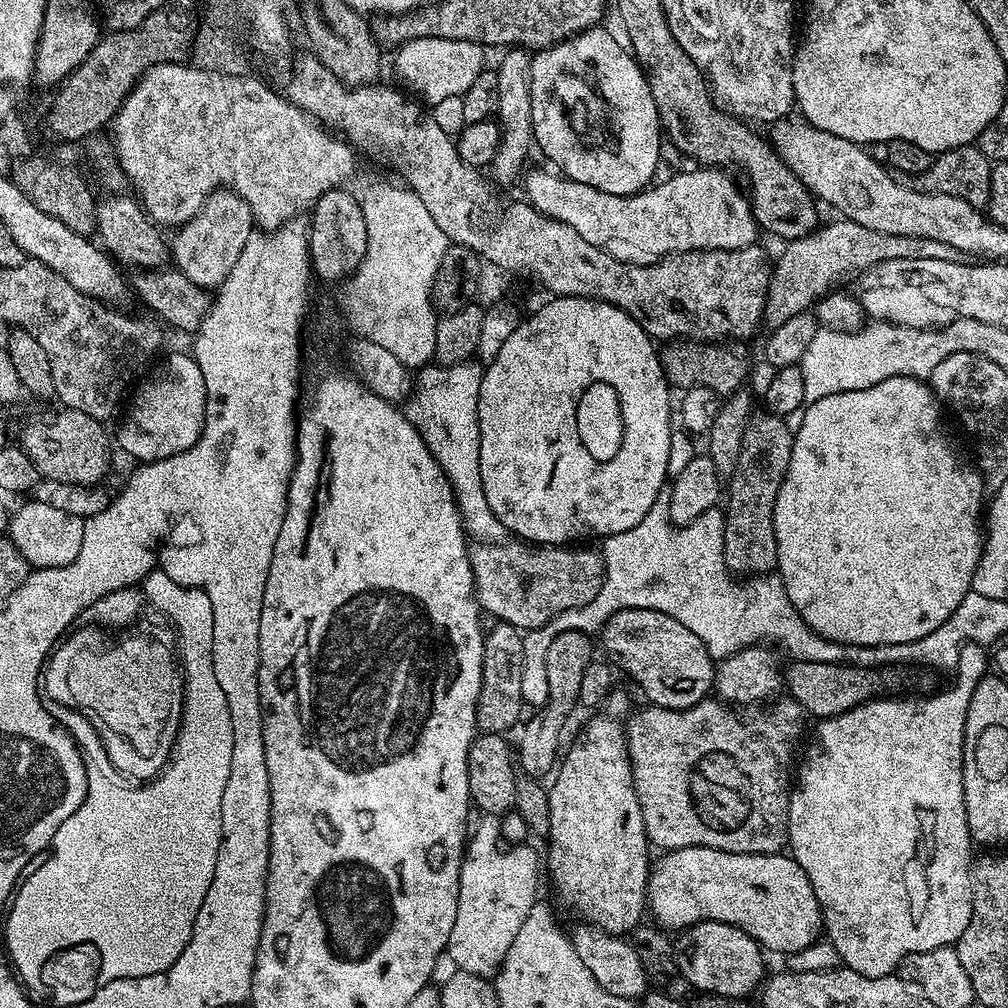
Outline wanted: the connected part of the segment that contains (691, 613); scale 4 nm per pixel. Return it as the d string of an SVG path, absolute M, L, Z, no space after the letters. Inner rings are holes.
M661 494L654 502L654 506L650 506L646 518L642 518L642 522L634 526L634 530L603 537L602 544L604 544L604 548L602 547L604 577L598 594L590 598L586 606L566 610L541 628L530 628L523 633L522 698L529 709L540 709L547 702L549 682L546 679L546 654L554 638L564 631L599 633L607 620L620 610L637 608L661 611L670 615L699 637L699 641L706 646L706 650L716 662L741 652L743 648L777 646L776 644L780 644L781 653L788 652L789 661L795 662L804 656L810 656L810 646L804 642L798 624L804 619L802 614L792 616L792 611L796 608L788 602L782 578L778 574L761 574L736 579L733 573L724 567L724 512L719 507L706 510L706 514L702 514L694 522L677 526L668 519L668 496Z

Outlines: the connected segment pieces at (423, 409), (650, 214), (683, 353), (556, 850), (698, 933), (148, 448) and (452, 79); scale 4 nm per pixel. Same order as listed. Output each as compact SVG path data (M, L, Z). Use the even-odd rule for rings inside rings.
M480 362L425 366L419 369L414 376L412 395L408 397L402 411L404 417L416 427L430 454L434 454L438 466L442 466L446 478L452 483L465 533L476 542L500 542L505 539L506 530L502 522L494 518L490 502L486 502L480 469L478 394L482 390L484 369L485 365Z
M696 166L693 172L680 172L669 180L653 183L632 196L606 194L552 172L525 175L527 203L551 220L574 226L590 246L598 246L629 264L653 264L676 252L698 250L738 250L757 243L758 225L752 216L749 197L736 189L727 171L716 166Z
M674 340L665 343L659 349L660 365L664 376L668 379L673 389L687 390L692 387L708 387L716 392L720 398L727 398L733 392L739 392L745 387L744 379L748 376L748 347L747 343L739 340L728 340L727 342L705 342L703 340Z
M619 690L613 691L604 701L602 711L596 714L601 716L594 717L585 726L584 733L573 742L572 749L563 753L562 763L555 769L552 784L548 788L550 830L546 843L548 876L552 879L552 888L566 907L573 908L580 915L581 921L619 937L631 933L643 921L640 919L646 916L650 875L650 845L648 835L644 832L642 810L632 781L632 763L628 757L624 719L629 712L627 698Z
M702 922L683 929L675 937L676 965L689 989L697 988L713 997L729 996L735 1000L751 997L766 979L764 956L759 944L750 934L726 922Z
M187 351L168 356L148 377L144 385L132 396L132 405L120 424L120 433L114 440L136 462L151 462L182 454L198 442L204 429L206 382L196 359Z
M418 38L399 45L394 60L398 81L407 91L422 96L429 105L454 96L462 96L484 69L485 47L466 39Z

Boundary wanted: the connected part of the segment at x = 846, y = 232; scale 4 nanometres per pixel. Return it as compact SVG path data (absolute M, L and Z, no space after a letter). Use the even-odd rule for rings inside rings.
M836 218L833 224L819 227L809 236L787 241L784 253L775 257L771 265L772 277L768 279L768 293L764 303L763 323L769 329L790 322L794 314L809 311L816 301L828 295L830 289L843 276L865 272L867 268L890 262L892 258L938 258L939 260L960 260L961 252L946 242L934 242L930 238L910 238L904 234L881 234L858 226L858 222Z

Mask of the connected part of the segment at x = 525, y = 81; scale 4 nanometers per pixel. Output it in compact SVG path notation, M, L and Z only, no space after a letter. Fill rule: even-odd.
M519 46L509 47L501 56L504 57L501 58L500 65L495 65L494 68L498 78L498 110L495 119L500 125L500 145L490 165L490 172L500 180L512 180L516 175L521 175L520 167L524 164L524 155L527 154L528 147L533 147L534 144L530 110L532 56Z

